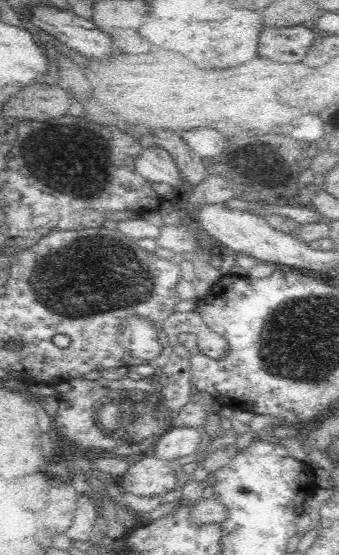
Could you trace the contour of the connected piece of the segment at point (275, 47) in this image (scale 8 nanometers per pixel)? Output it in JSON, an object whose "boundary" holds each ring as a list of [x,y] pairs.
{"boundary":[[[306,24],[292,28],[264,28],[260,34],[258,54],[272,62],[300,62],[312,46],[315,36],[315,32]]]}

